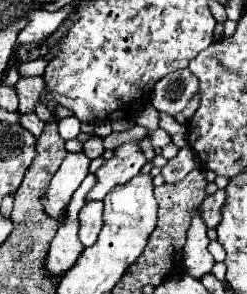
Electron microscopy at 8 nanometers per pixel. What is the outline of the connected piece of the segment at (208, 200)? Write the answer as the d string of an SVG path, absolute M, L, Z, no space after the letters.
M216 190L214 194L208 194L200 204L200 216L208 226L208 230L214 230L218 226L222 204L224 204L224 190Z

